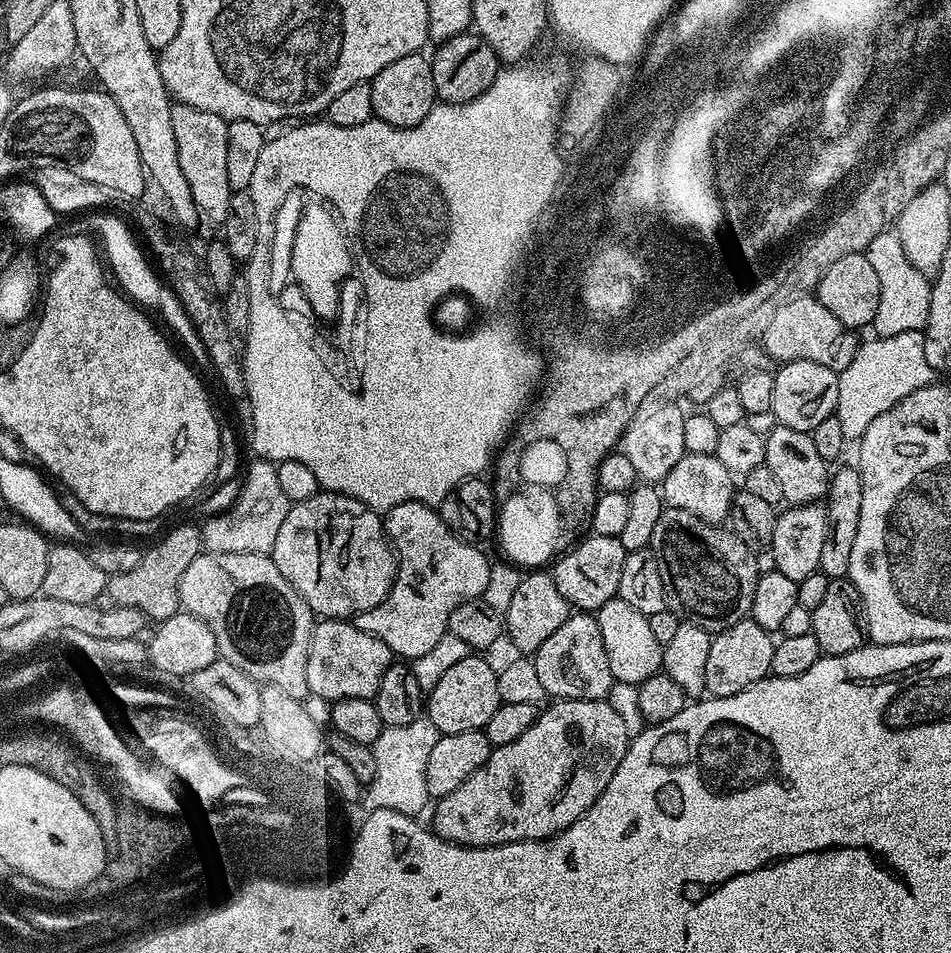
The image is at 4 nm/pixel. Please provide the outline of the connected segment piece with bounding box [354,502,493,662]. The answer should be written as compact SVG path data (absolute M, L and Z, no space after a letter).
M398 502L389 512L383 513L384 535L387 536L396 558L396 581L380 604L370 610L360 612L354 617L358 630L366 630L366 634L374 634L374 638L382 638L386 646L390 646L393 657L403 658L411 662L426 654L448 632L448 619L462 602L481 599L493 565L479 551L477 545L458 538L442 522L439 511L431 504L422 502Z

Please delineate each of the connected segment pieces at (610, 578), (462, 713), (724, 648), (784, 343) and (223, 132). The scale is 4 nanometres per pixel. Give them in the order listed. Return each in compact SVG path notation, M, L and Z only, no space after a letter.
M585 535L551 565L554 586L573 609L595 613L606 602L617 599L618 582L622 582L622 562L626 562L628 554L618 536Z
M470 654L466 658L462 658L462 662L456 663L455 666L450 666L450 670L446 670L446 674L442 674L442 678L438 678L438 686L434 686L434 690L427 693L427 723L435 728L437 733L462 734L466 730L479 732L490 722L490 718L494 718L494 710L500 708L502 701L498 694L497 669L495 667L491 668L480 656L483 655Z
M750 618L734 622L734 626L715 633L710 642L710 655L706 657L705 693L712 698L742 694L742 690L771 673L775 649L773 633L762 630L762 626Z
M800 294L787 299L770 317L762 332L762 347L773 361L818 362L818 366L826 366L839 374L854 359L858 347L856 336L853 329L846 328L833 312L826 310L826 306L822 306L815 295Z
M173 103L170 122L174 125L174 142L178 142L178 162L182 165L182 175L190 186L190 194L201 217L205 221L213 220L216 226L223 225L234 191L230 186L230 178L226 178L228 121L218 114L210 114L194 106Z

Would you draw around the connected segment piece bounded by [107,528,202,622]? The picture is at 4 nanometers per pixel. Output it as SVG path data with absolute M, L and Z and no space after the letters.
M176 528L173 532L166 532L163 533L164 540L157 539L157 544L141 555L140 564L134 566L134 570L118 574L108 581L107 592L114 596L117 604L134 606L142 610L145 617L151 621L154 619L154 622L170 618L174 613L181 611L180 579L186 566L194 562L202 548L198 532L192 528Z

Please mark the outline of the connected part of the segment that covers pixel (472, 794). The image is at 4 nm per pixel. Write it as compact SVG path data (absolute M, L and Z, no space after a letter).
M557 699L545 712L543 709L535 722L519 738L514 738L514 742L506 742L501 748L493 747L488 761L474 770L458 790L435 801L431 831L450 844L464 844L467 848L492 848L495 844L546 840L556 836L594 806L602 790L606 790L606 782L614 778L614 770L618 770L618 762L622 762L629 743L626 722L622 722L607 699Z

